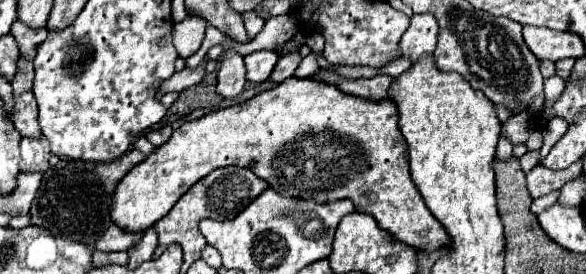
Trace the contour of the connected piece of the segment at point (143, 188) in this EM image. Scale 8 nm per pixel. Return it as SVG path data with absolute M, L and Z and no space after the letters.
M287 78L285 82L253 96L251 100L209 112L199 120L185 122L179 130L173 132L169 142L159 146L151 156L147 156L145 162L137 164L119 182L111 218L127 232L143 232L161 220L175 206L175 202L209 172L223 166L241 166L267 180L267 184L283 196L315 200L319 204L349 198L359 212L371 214L379 222L379 228L387 230L403 244L409 244L415 250L435 252L441 246L449 246L451 238L447 230L441 228L441 222L429 212L409 176L407 144L397 124L399 120L395 118L395 102L389 98L383 102L367 102L365 98L345 94L337 86L325 82L311 78Z

